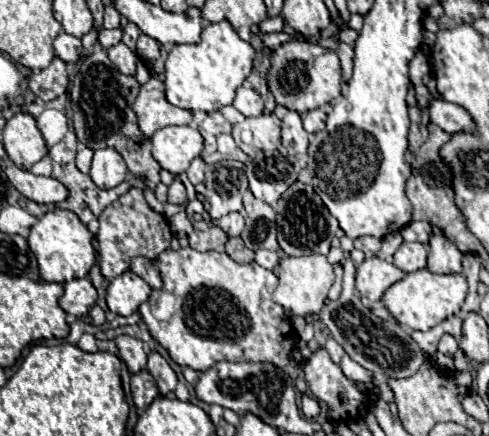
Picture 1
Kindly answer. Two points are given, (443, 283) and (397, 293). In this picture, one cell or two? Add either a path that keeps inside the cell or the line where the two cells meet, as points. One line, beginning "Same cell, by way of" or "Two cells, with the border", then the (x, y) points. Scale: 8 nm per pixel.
Same cell, by way of (420, 293)

